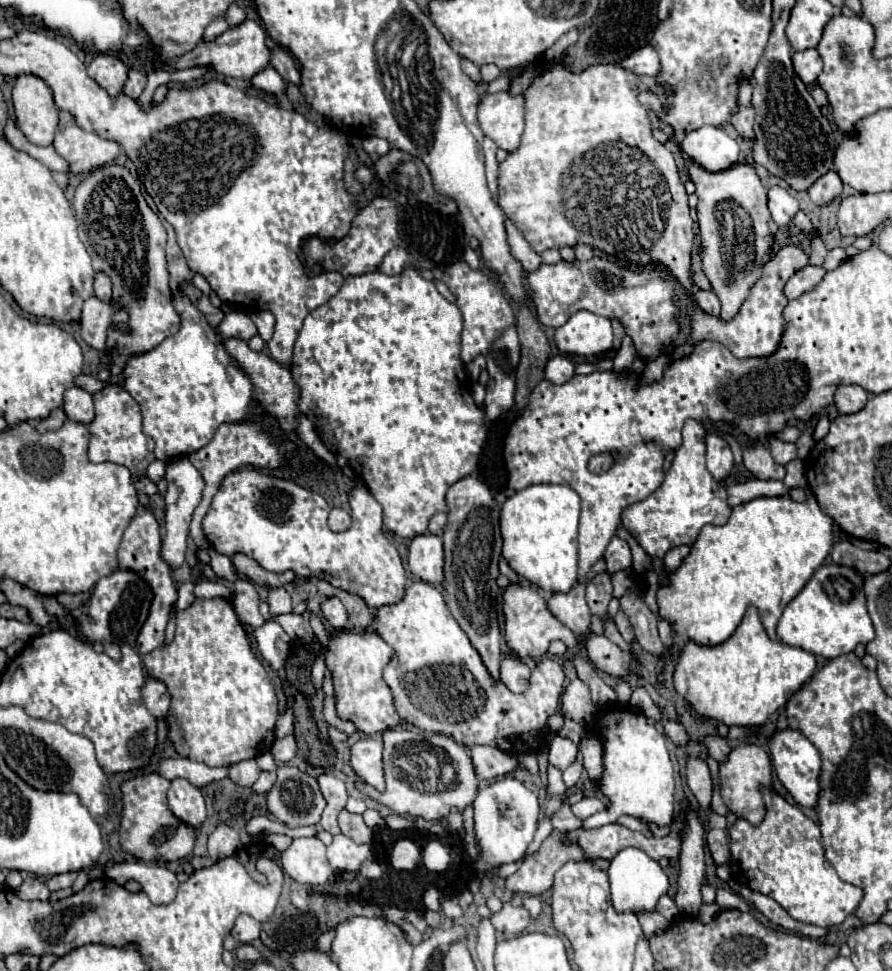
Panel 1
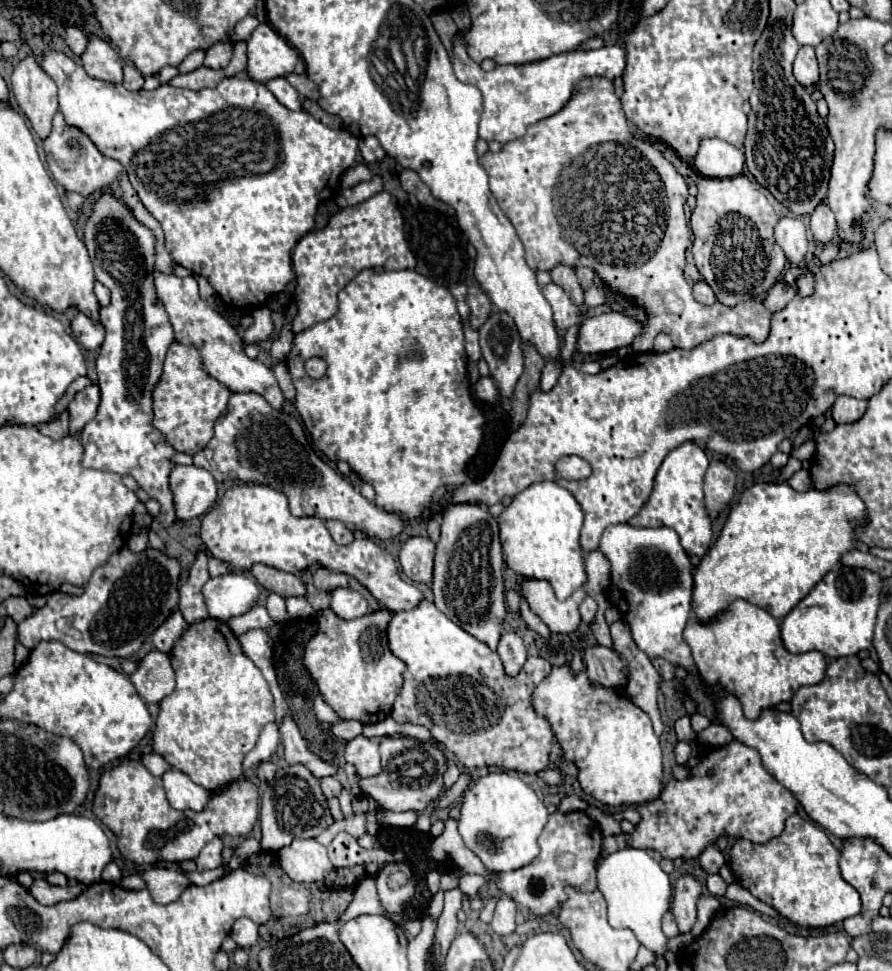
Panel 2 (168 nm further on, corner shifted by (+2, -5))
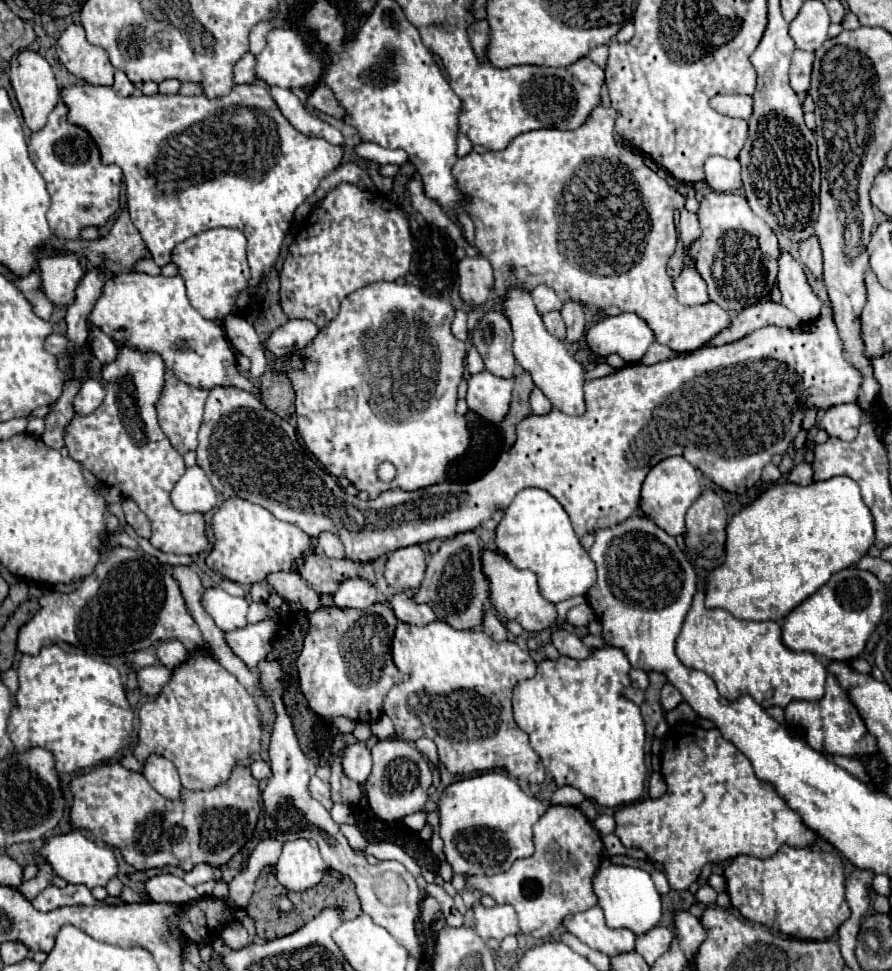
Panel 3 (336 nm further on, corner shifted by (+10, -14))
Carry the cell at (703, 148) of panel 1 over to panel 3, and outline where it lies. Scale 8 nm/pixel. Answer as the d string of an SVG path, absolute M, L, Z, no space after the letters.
M708 157L704 163L704 181L714 191L734 191L740 189L740 163L738 159L726 157Z

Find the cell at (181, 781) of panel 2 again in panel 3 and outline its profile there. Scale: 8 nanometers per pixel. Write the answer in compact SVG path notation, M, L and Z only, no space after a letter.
M150 755L148 763L144 765L144 777L168 801L180 799L182 783L180 783L176 767L168 759L164 759L160 755Z

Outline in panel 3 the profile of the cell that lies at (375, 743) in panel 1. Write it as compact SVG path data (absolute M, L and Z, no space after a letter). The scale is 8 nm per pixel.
M352 743L346 747L342 757L342 769L344 775L356 781L358 785L364 785L370 771L372 771L372 757L364 743Z

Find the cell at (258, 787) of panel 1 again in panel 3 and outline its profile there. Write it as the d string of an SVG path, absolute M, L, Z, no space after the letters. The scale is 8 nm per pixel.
M256 761L256 763L252 763L252 765L250 765L250 771L252 771L254 779L258 779L258 781L268 779L268 777L272 775L272 771L270 771L268 763L264 763L264 761Z

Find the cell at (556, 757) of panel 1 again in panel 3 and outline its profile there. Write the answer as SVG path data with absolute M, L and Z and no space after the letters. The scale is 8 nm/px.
M565 785L557 788L551 798L552 805L572 805L578 807L584 800L584 796L572 786Z

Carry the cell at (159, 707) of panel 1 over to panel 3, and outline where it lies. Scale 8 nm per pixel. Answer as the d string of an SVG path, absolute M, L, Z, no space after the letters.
M150 665L142 667L138 671L138 689L142 695L158 695L162 687L170 681L170 669L162 665Z

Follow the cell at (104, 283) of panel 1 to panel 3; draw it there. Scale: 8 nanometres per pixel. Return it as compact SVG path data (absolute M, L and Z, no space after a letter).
M146 273L116 275L116 279L104 283L102 295L88 315L88 321L96 323L96 327L112 335L118 343L160 353L166 367L192 387L208 391L214 387L238 387L260 399L258 387L238 371L234 351L220 321L204 319L190 305L182 277L152 277Z

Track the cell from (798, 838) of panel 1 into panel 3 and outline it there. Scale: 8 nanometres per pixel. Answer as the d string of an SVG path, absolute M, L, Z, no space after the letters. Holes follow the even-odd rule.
M782 845L768 859L738 855L732 859L730 867L726 867L724 879L726 883L730 881L726 891L732 899L732 905L742 913L742 917L762 923L792 939L810 939L810 941L830 939L838 931L838 927L850 917L850 909L846 903L846 895L844 895L844 865L842 865L842 859L832 853L824 853L812 847L798 849L798 847ZM752 891L760 895L760 901L752 901L750 897Z

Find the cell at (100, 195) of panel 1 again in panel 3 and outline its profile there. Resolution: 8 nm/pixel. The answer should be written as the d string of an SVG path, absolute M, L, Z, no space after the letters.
M118 343L116 359L106 363L100 373L106 391L102 405L86 417L74 415L72 423L66 427L64 441L74 461L82 463L82 467L96 475L106 487L120 489L124 497L132 499L148 515L152 523L150 543L156 549L194 555L208 545L208 523L204 515L178 513L168 497L186 467L182 455L170 445L156 419L154 403L162 393L164 369L160 353L142 353L130 345Z

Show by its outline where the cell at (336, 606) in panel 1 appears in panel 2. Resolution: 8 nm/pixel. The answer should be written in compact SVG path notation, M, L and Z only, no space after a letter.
M336 588L332 592L332 604L330 608L344 620L352 620L358 616L364 616L368 612L368 600L352 590L352 588Z

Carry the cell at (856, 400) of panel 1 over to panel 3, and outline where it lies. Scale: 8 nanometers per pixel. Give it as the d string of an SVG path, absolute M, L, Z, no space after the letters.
M856 403L850 405L834 405L830 409L826 409L820 427L838 439L844 441L852 441L858 435L858 427L860 427L860 407Z

